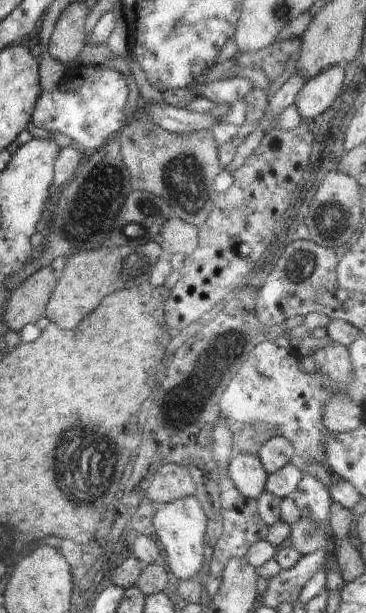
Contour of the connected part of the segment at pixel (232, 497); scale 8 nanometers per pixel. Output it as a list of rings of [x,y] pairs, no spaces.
[[[232,484],[222,487],[220,507],[222,508],[223,533],[213,547],[213,558],[210,577],[204,583],[204,590],[214,597],[221,586],[225,565],[233,558],[246,556],[247,551],[259,541],[266,541],[268,525],[260,518],[257,510],[257,500],[244,497]]]

